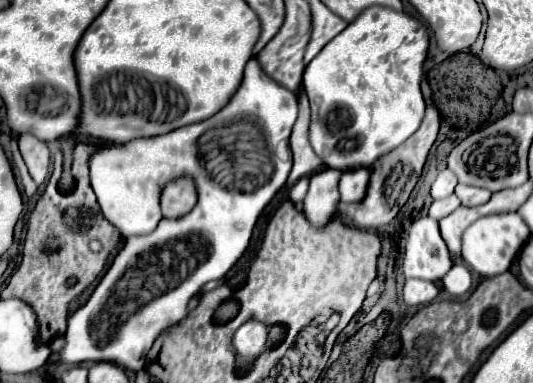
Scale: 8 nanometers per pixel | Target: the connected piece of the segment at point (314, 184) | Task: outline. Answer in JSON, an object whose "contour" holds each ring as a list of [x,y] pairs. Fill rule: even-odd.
{"contour":[[[324,169],[310,177],[308,197],[304,199],[304,213],[316,227],[324,227],[336,213],[336,201],[340,195],[336,191],[340,171]]]}

